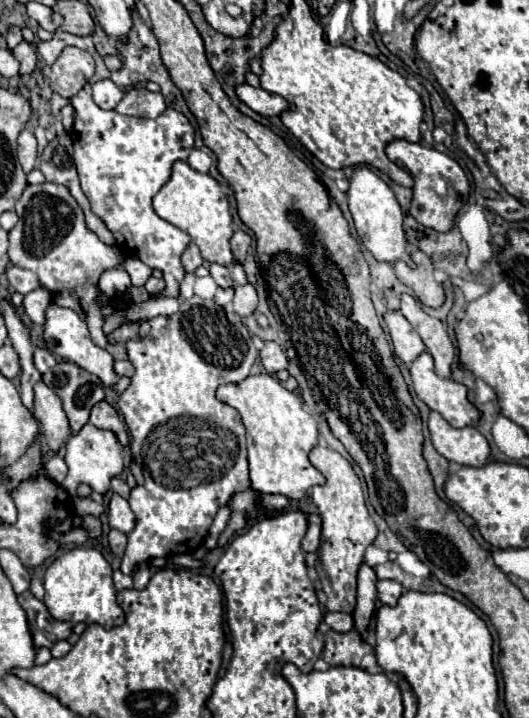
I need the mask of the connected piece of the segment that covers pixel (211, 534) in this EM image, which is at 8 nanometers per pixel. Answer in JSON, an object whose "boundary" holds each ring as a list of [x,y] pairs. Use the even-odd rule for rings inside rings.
{"boundary":[[[229,499],[229,502],[218,510],[213,524],[207,533],[204,546],[208,550],[212,550],[217,546],[218,538],[227,526],[227,522],[229,521],[229,516],[231,514],[229,504],[231,504],[231,499]]]}

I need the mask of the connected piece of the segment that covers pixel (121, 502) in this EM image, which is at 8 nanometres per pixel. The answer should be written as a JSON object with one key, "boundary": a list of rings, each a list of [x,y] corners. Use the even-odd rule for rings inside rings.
{"boundary":[[[113,494],[111,502],[109,502],[109,526],[115,530],[121,530],[125,534],[129,534],[135,528],[135,514],[133,514],[129,502],[125,498],[121,498],[119,494]]]}

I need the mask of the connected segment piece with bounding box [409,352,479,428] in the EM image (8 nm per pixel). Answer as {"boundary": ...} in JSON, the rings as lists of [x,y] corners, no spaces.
{"boundary":[[[421,352],[409,366],[413,390],[431,410],[439,412],[453,428],[475,424],[479,410],[467,400],[467,388],[449,378],[441,378],[433,370],[429,352]]]}

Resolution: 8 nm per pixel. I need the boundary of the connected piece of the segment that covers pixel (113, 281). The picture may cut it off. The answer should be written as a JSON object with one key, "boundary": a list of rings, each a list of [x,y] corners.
{"boundary":[[[119,264],[111,270],[105,270],[99,278],[99,290],[107,296],[121,296],[127,292],[129,286],[131,286],[131,280],[129,280],[129,274],[125,272],[123,264]]]}

